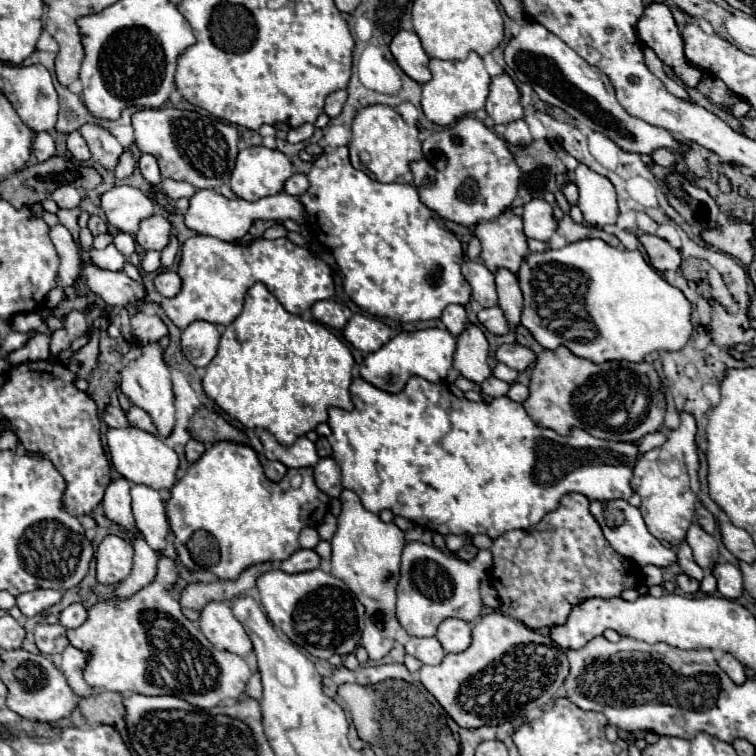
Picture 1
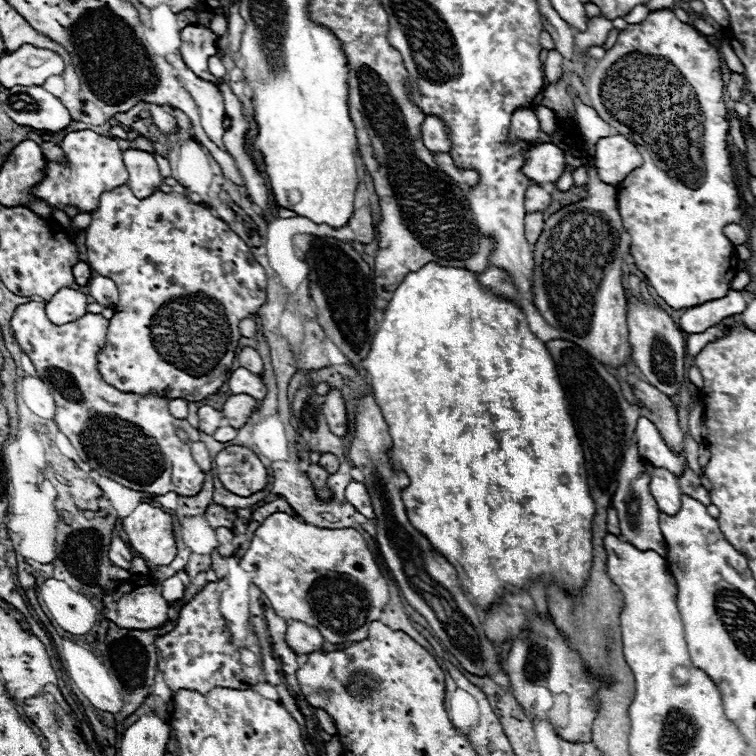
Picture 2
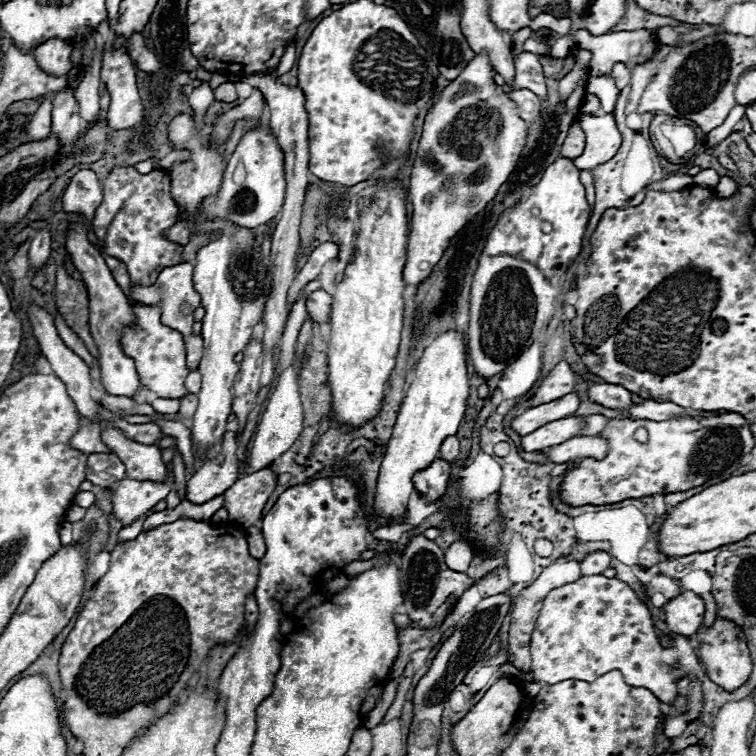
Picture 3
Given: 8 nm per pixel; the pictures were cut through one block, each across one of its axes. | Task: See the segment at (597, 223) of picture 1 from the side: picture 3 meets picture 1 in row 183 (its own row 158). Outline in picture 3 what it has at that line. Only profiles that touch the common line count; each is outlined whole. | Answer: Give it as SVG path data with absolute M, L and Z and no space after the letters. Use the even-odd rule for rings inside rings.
M580 113L576 120L586 133L586 144L582 156L574 160L574 166L578 170L592 170L616 154L621 145L621 134L612 113L606 114L606 119L598 116L583 117Z

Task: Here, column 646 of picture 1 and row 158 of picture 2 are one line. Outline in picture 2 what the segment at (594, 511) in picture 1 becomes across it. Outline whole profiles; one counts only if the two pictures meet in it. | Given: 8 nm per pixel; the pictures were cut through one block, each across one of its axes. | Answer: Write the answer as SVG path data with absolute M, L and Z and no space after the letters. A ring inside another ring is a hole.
M533 142L526 152L524 174L536 184L556 182L564 172L564 164L566 164L564 150L552 143Z

